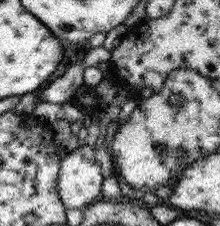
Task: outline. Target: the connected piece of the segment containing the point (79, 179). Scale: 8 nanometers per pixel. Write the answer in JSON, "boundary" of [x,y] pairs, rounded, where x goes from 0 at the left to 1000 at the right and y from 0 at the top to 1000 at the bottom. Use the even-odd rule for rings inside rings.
{"boundary":[[[355,646],[273,708],[255,819],[291,925],[386,925],[450,885],[468,788],[418,659]]]}

